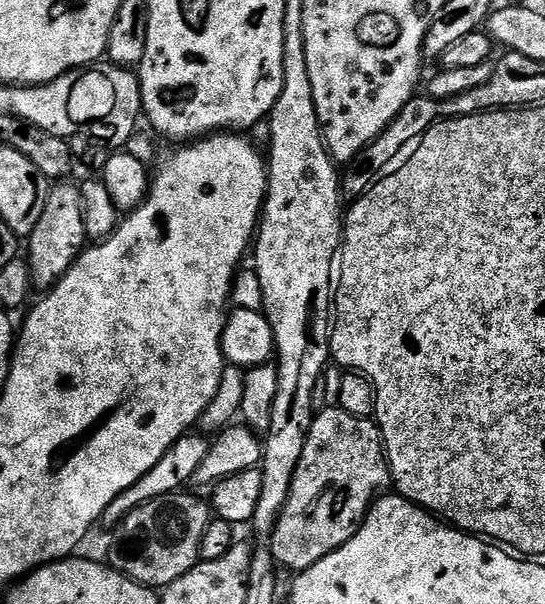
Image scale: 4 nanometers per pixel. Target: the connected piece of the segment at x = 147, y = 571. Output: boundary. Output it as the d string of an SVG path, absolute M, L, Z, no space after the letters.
M177 492L150 500L130 512L111 531L107 565L141 582L144 586L163 588L174 584L178 576L186 576L201 561L202 536L214 515L209 503L196 494Z

